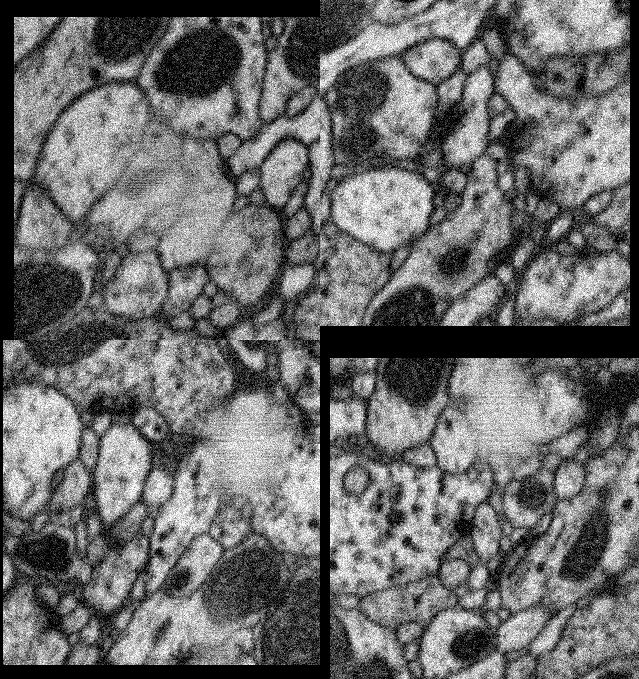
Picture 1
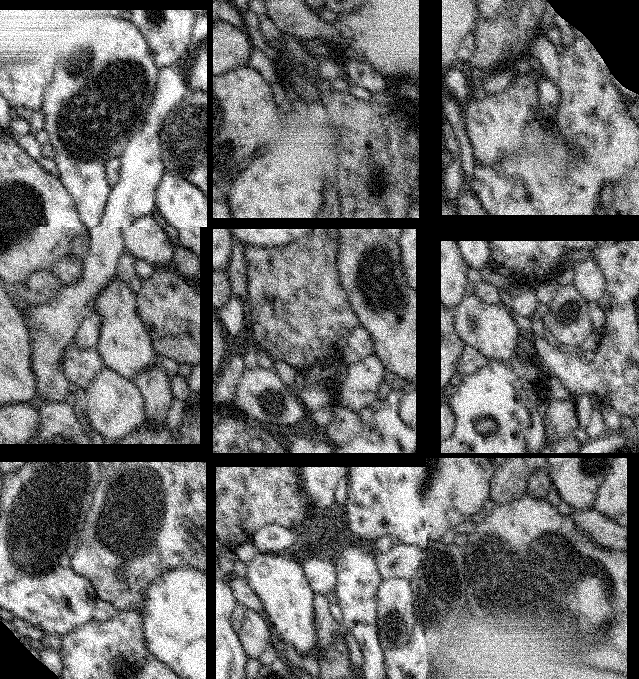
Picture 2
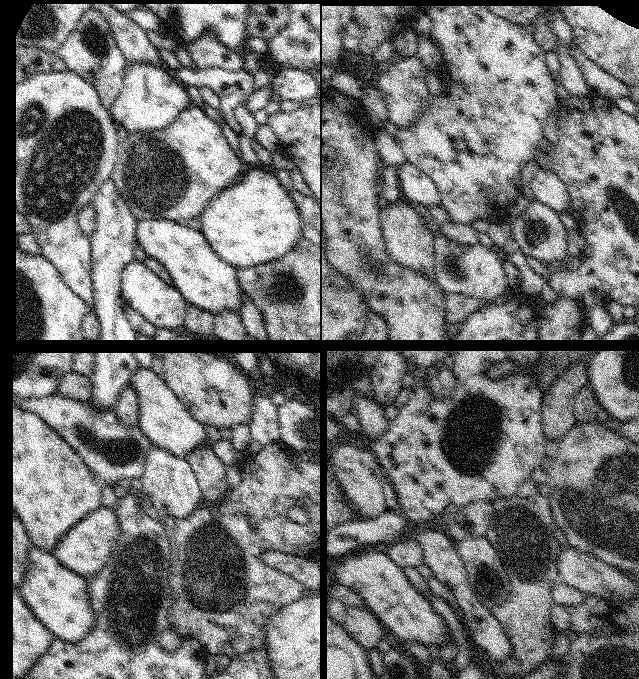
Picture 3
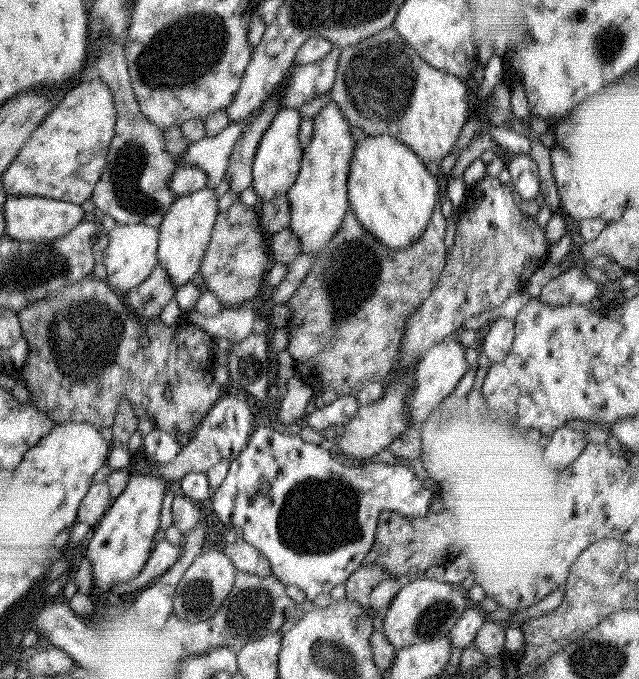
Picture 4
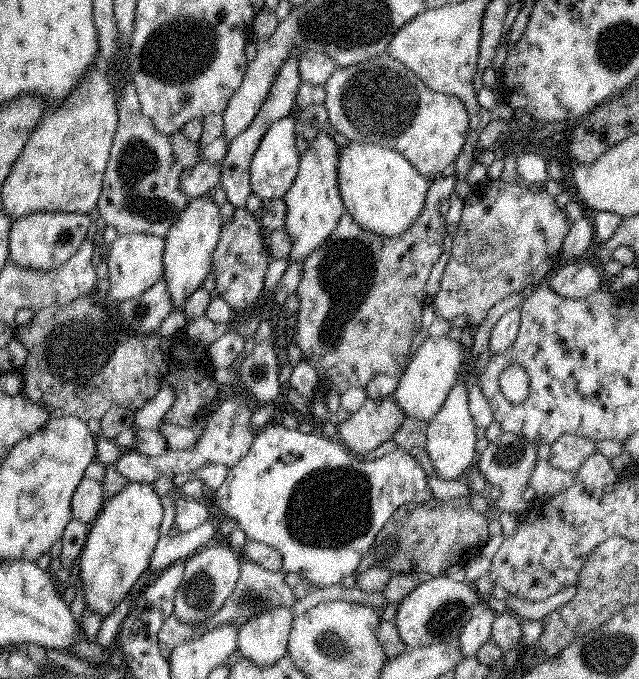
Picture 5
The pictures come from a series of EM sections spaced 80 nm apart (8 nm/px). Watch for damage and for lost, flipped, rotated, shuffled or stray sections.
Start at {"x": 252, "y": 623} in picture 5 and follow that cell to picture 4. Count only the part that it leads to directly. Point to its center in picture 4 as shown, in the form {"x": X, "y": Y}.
{"x": 259, "y": 663}

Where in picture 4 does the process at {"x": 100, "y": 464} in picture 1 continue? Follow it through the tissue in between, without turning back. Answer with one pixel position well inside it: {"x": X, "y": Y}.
{"x": 120, "y": 543}

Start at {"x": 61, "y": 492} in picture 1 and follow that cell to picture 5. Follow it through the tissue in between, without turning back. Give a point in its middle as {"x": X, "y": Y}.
{"x": 88, "y": 501}

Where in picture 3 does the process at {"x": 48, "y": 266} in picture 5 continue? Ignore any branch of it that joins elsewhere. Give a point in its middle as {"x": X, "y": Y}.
{"x": 85, "y": 548}

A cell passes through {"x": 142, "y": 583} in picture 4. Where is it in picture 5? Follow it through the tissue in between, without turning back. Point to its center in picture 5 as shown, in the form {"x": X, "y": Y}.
{"x": 170, "y": 550}

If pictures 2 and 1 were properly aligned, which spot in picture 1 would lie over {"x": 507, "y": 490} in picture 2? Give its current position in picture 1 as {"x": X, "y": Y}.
{"x": 378, "y": 610}

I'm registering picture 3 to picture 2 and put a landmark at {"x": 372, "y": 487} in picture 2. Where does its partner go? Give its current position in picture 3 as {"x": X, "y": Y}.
{"x": 412, "y": 467}

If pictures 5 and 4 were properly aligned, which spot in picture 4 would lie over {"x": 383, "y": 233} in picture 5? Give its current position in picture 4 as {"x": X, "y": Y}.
{"x": 393, "y": 233}

